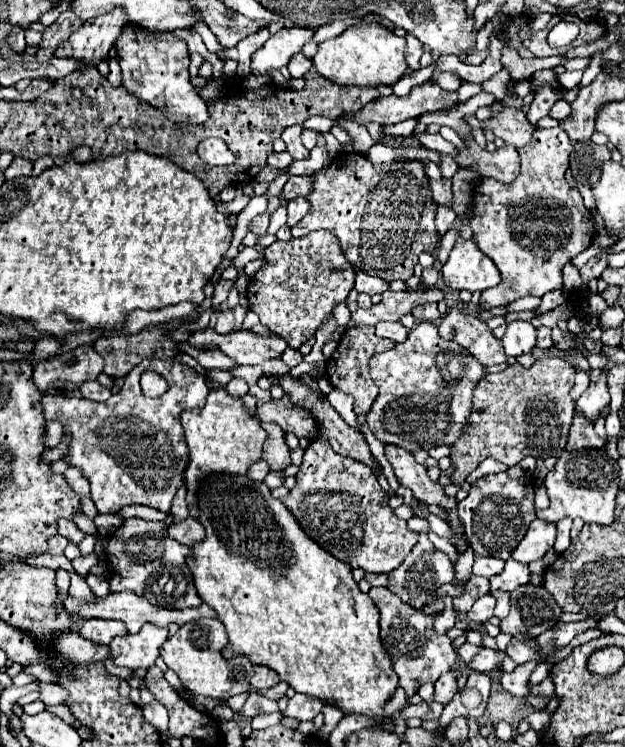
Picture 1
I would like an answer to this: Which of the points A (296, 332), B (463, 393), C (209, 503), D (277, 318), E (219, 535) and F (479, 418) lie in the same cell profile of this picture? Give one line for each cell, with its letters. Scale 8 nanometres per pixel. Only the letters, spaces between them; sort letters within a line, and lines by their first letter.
A D
B
C E
F

